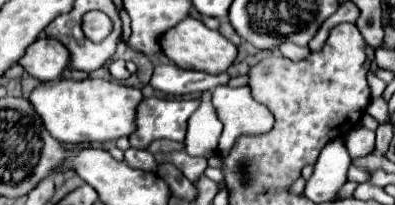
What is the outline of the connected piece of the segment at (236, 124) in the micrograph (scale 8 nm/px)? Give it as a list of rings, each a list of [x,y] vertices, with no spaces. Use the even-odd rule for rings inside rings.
[[[217,86],[213,90],[213,106],[225,126],[217,148],[219,156],[227,156],[241,134],[263,134],[273,128],[273,114],[267,106],[253,100],[247,86]]]

